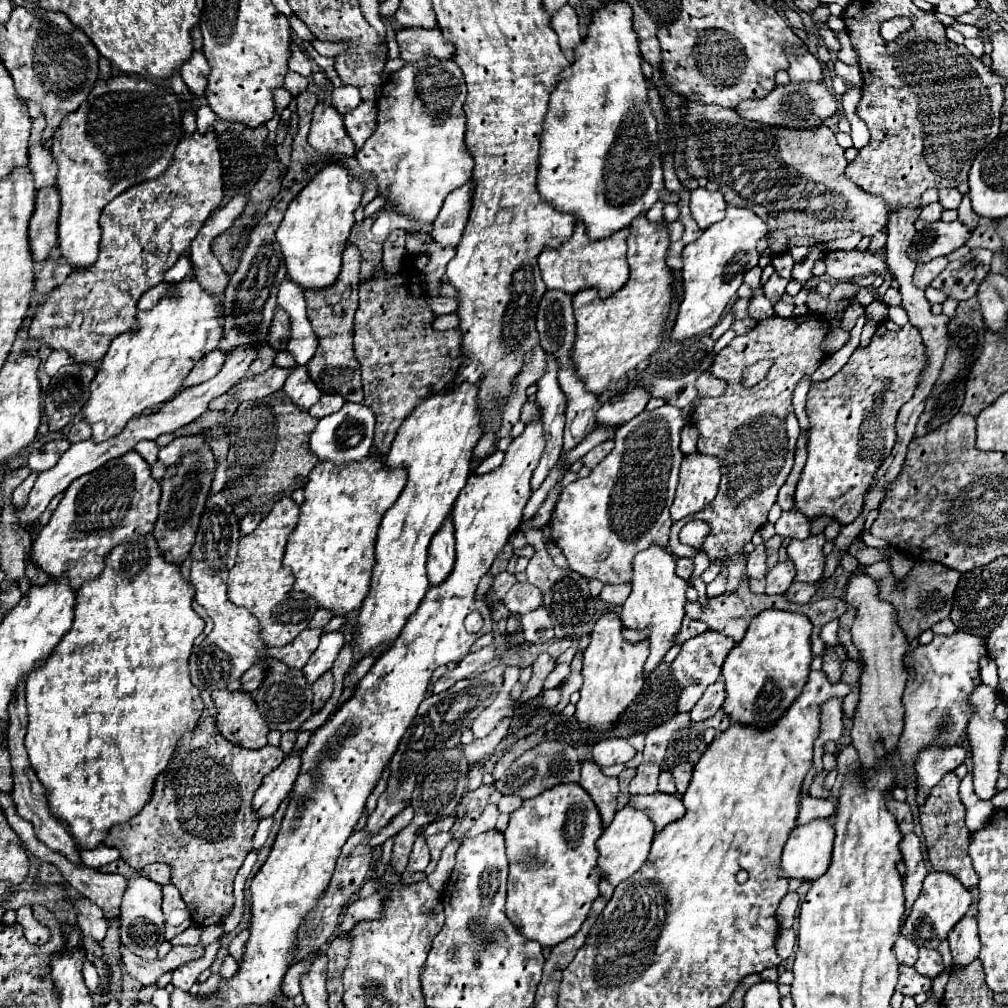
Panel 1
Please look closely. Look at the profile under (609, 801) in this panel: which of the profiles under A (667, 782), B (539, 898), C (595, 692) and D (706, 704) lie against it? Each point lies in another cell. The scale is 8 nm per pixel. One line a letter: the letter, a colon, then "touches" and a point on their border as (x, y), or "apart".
A: apart
B: touches (594, 803)
C: apart
D: apart

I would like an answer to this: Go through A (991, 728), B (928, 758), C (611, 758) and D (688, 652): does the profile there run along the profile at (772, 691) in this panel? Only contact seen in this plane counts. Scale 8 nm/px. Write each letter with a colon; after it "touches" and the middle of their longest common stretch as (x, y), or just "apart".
A: apart
B: apart
C: apart
D: touches (724, 661)

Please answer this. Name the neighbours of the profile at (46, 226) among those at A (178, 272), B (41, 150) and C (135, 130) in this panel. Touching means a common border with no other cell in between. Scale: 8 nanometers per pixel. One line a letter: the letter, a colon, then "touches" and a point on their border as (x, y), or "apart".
A: apart
B: touches (46, 187)
C: touches (59, 214)

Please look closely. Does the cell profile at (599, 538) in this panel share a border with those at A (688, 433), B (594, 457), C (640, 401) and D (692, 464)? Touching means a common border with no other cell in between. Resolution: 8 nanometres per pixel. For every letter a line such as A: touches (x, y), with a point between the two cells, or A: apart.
A: touches (680, 437)
B: touches (608, 455)
C: touches (634, 417)
D: touches (675, 489)

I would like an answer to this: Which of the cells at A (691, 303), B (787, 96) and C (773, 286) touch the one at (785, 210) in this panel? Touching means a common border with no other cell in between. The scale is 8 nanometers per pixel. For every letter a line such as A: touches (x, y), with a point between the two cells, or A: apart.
A: touches (760, 218)
B: touches (775, 126)
C: apart

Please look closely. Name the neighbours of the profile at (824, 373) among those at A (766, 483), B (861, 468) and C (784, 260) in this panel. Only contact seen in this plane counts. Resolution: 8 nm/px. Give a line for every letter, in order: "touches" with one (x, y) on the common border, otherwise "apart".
A: touches (819, 367)
B: touches (839, 370)
C: apart

